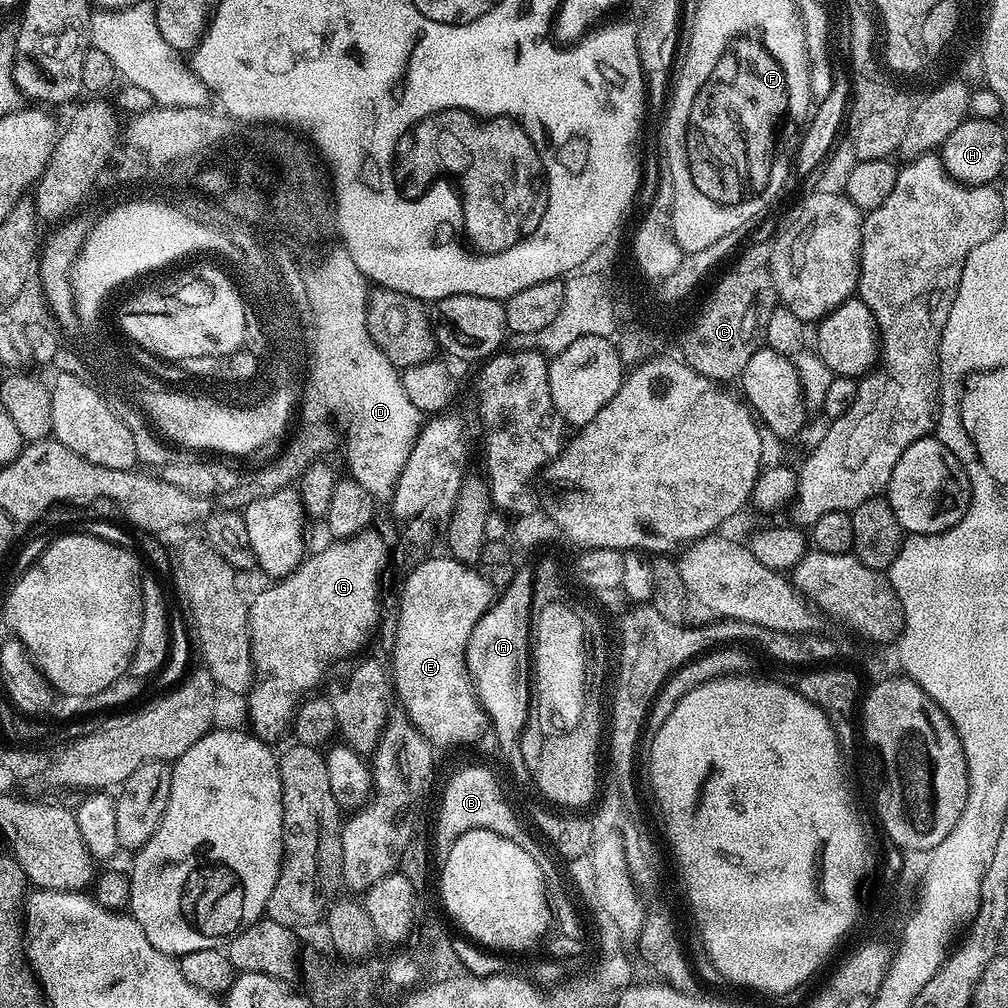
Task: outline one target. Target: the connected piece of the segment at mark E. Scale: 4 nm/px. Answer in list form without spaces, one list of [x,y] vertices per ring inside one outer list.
[[[448,554],[436,556],[433,560],[424,560],[408,577],[404,580],[404,589],[400,592],[400,608],[396,612],[396,641],[392,645],[390,652],[392,652],[392,680],[394,683],[395,693],[400,696],[404,702],[406,714],[408,718],[420,729],[420,733],[428,740],[428,743],[433,746],[439,744],[470,744],[475,745],[481,735],[490,728],[490,721],[488,713],[485,712],[484,707],[480,705],[480,699],[476,696],[476,690],[472,687],[472,675],[468,673],[468,663],[466,662],[466,650],[470,642],[470,634],[474,630],[476,623],[482,618],[484,611],[492,605],[494,599],[494,591],[488,585],[488,580],[484,576],[479,576],[476,573],[475,567],[460,564],[459,561],[453,560]]]

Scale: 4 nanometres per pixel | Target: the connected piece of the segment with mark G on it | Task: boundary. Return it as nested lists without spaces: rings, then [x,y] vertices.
[[[369,530],[350,540],[333,539],[328,543],[332,544],[326,545],[321,552],[305,555],[291,574],[269,583],[272,585],[251,597],[248,605],[252,660],[256,663],[259,679],[246,697],[253,731],[261,738],[267,737],[267,732],[287,729],[298,707],[298,697],[309,693],[319,682],[329,660],[360,647],[374,636],[382,619],[380,575],[388,564],[387,542],[376,530]]]

